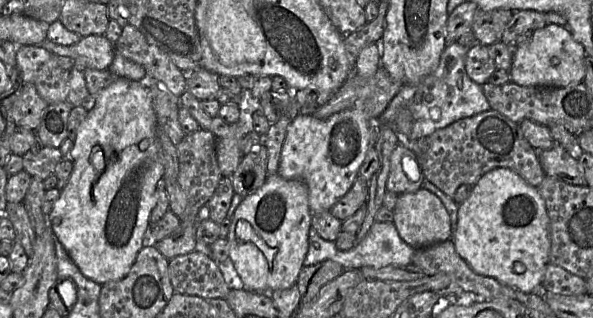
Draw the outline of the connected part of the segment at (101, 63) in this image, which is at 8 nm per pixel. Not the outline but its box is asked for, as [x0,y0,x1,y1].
[40,35,116,69]

